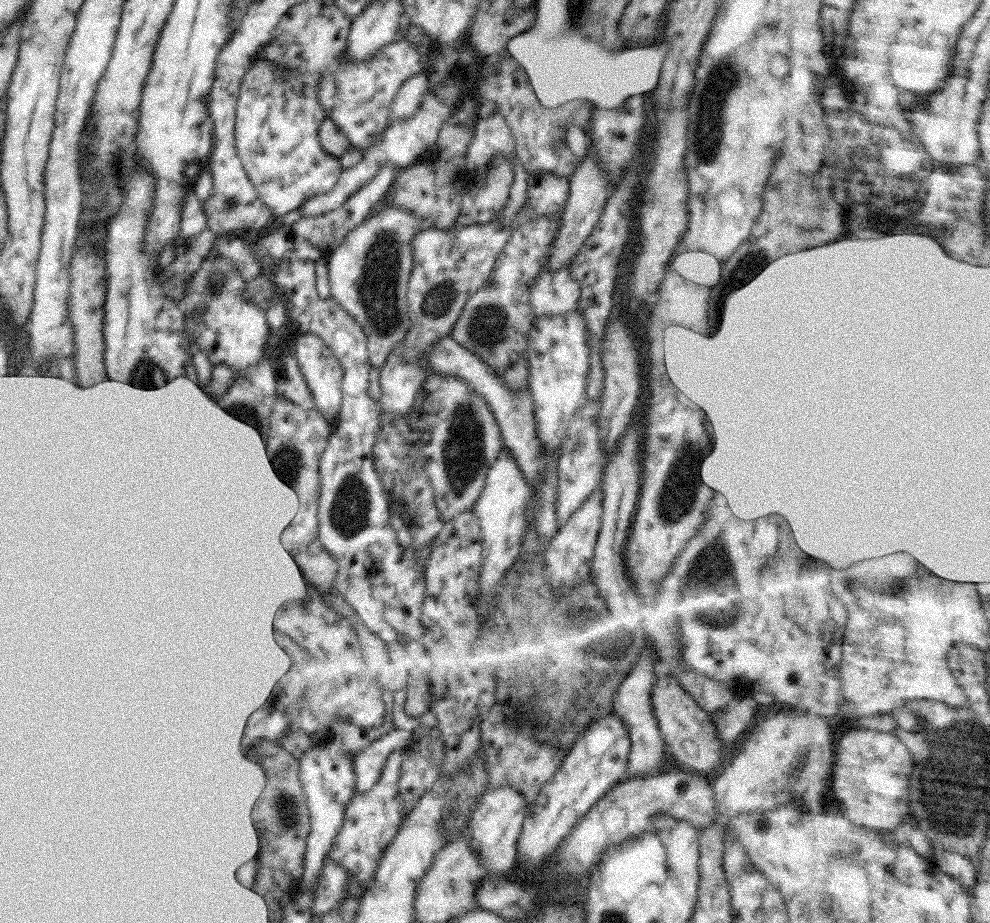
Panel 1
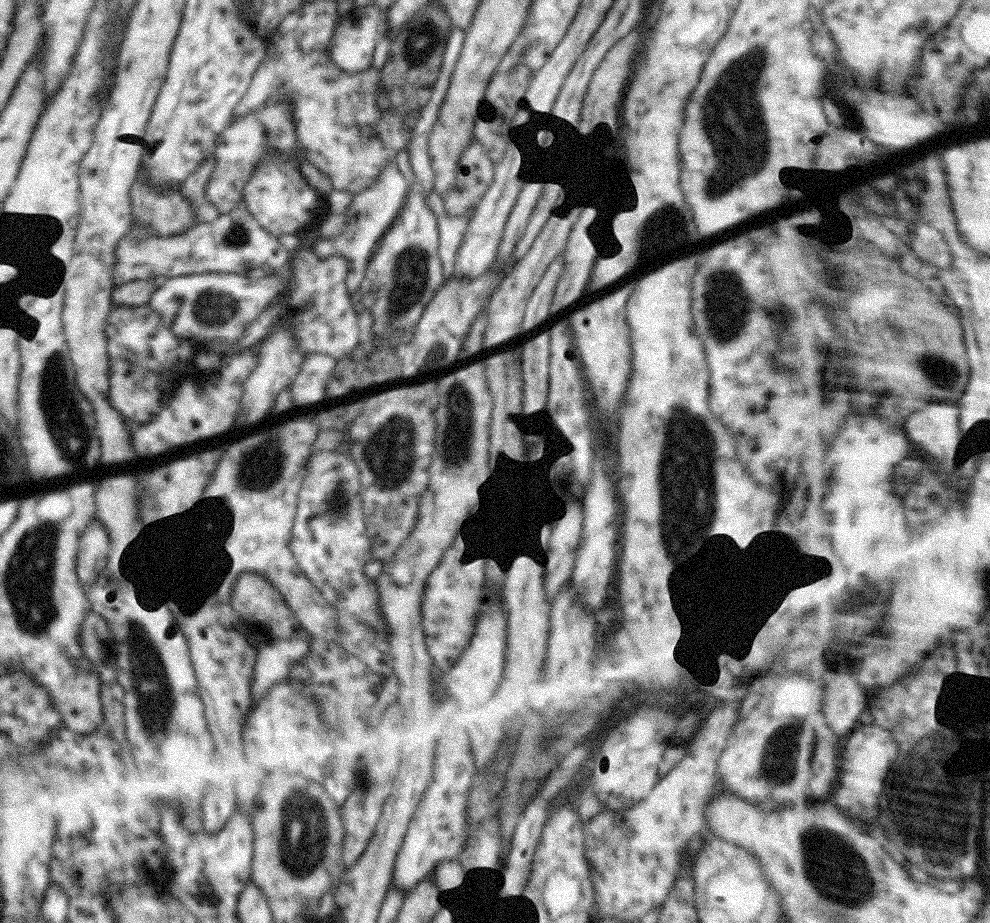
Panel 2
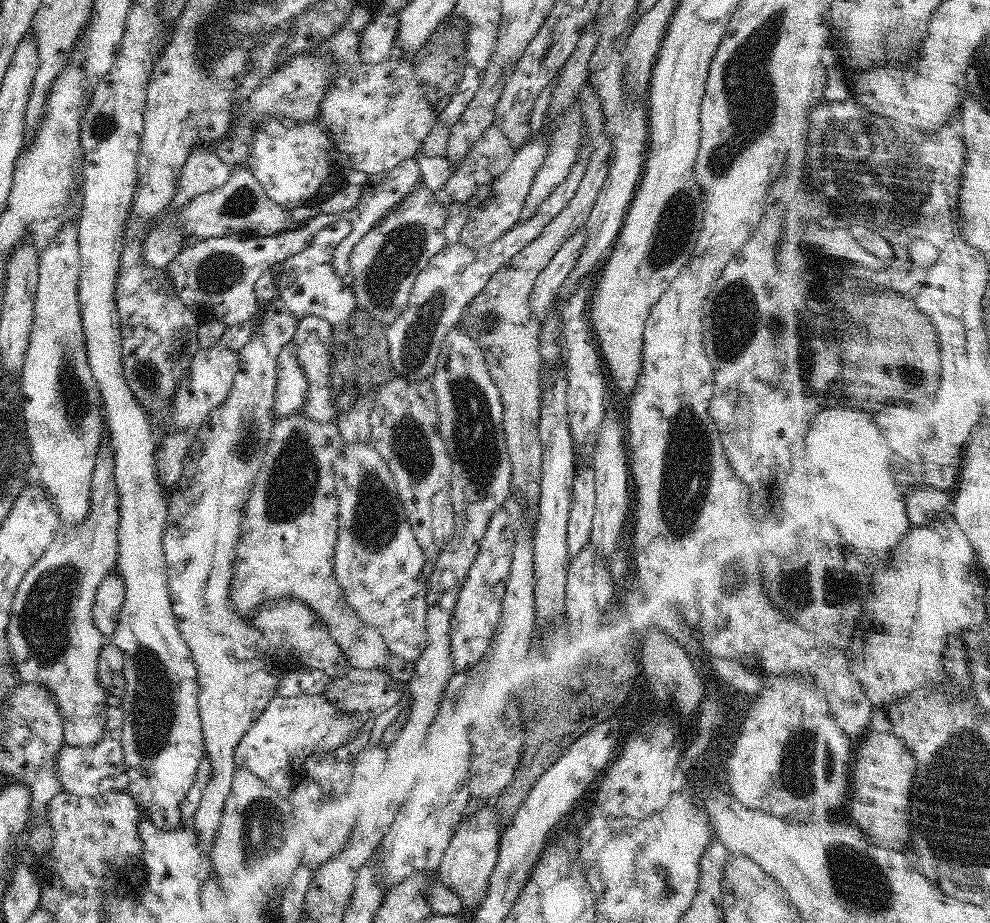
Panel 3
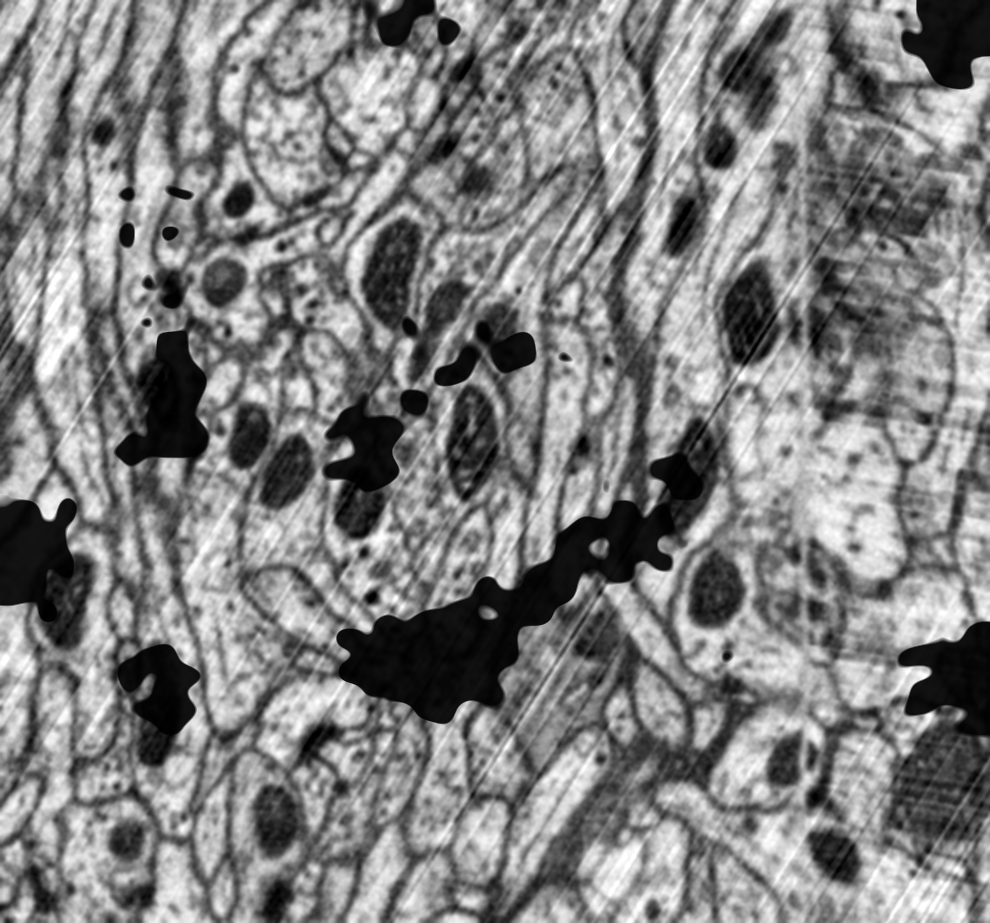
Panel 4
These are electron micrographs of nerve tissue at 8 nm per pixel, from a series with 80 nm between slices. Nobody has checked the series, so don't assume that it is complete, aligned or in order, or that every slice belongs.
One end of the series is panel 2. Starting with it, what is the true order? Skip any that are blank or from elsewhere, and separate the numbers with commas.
2, 3, 4, 1

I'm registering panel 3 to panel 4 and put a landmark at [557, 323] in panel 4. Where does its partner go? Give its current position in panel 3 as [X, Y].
[546, 323]

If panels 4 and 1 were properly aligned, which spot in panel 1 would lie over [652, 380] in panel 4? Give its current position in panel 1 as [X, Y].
[642, 382]

